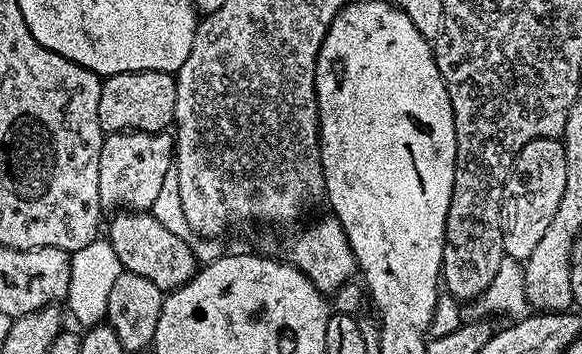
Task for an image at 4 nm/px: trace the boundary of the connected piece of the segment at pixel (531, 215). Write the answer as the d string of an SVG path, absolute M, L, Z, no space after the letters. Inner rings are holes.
M536 138L521 150L514 159L512 170L505 179L504 189L501 195L501 243L505 256L519 261L530 258L532 251L539 245L554 221L559 209L560 200L564 195L566 185L566 159L565 149L559 138Z

